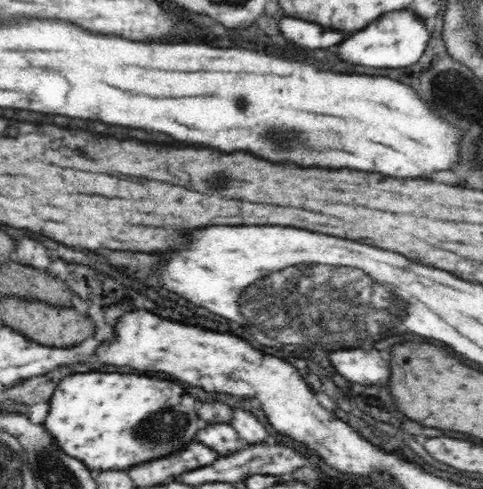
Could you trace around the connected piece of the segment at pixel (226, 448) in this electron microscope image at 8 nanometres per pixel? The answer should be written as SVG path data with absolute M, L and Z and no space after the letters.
M227 422L207 423L203 430L197 432L197 440L201 444L207 444L221 457L229 456L229 454L233 454L247 445L247 442Z

